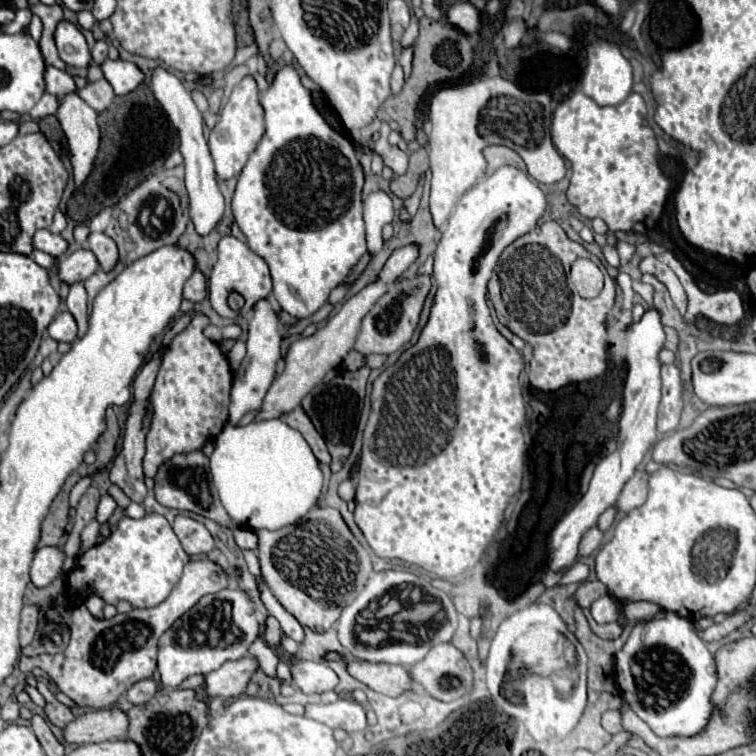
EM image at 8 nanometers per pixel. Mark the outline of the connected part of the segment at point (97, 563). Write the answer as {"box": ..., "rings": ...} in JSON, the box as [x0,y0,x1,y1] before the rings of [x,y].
{"box":[66,512,188,608],"rings":[[[152,512],[140,520],[124,516],[114,532],[102,544],[80,556],[76,570],[66,574],[66,596],[70,606],[84,602],[90,592],[96,592],[108,604],[128,600],[136,608],[156,606],[176,586],[186,562],[188,554],[182,550],[170,522],[162,514]]]}

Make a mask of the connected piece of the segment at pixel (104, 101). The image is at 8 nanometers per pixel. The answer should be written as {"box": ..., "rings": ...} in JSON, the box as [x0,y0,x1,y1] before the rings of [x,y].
{"box":[84,78,114,112],"rings":[[[104,78],[98,80],[98,82],[86,84],[84,86],[84,94],[98,94],[98,112],[106,110],[112,104],[112,100],[114,100],[114,90]]]}

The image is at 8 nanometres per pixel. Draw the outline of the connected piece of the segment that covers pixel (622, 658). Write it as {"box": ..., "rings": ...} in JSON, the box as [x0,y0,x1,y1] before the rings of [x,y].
{"box":[616,612,716,736],"rings":[[[666,612],[662,620],[648,620],[644,624],[634,626],[628,642],[616,654],[616,682],[622,690],[624,700],[630,708],[652,728],[656,736],[696,736],[706,728],[710,716],[714,714],[712,694],[716,688],[716,668],[714,656],[708,652],[702,638],[692,630],[692,622]]]}

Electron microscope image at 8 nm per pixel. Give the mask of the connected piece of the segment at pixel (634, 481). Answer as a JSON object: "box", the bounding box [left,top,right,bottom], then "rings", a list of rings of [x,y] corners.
{"box":[618,470,648,512],"rings":[[[636,470],[634,476],[624,484],[620,498],[618,498],[618,510],[630,512],[646,502],[646,492],[648,492],[648,472],[646,470]]]}

